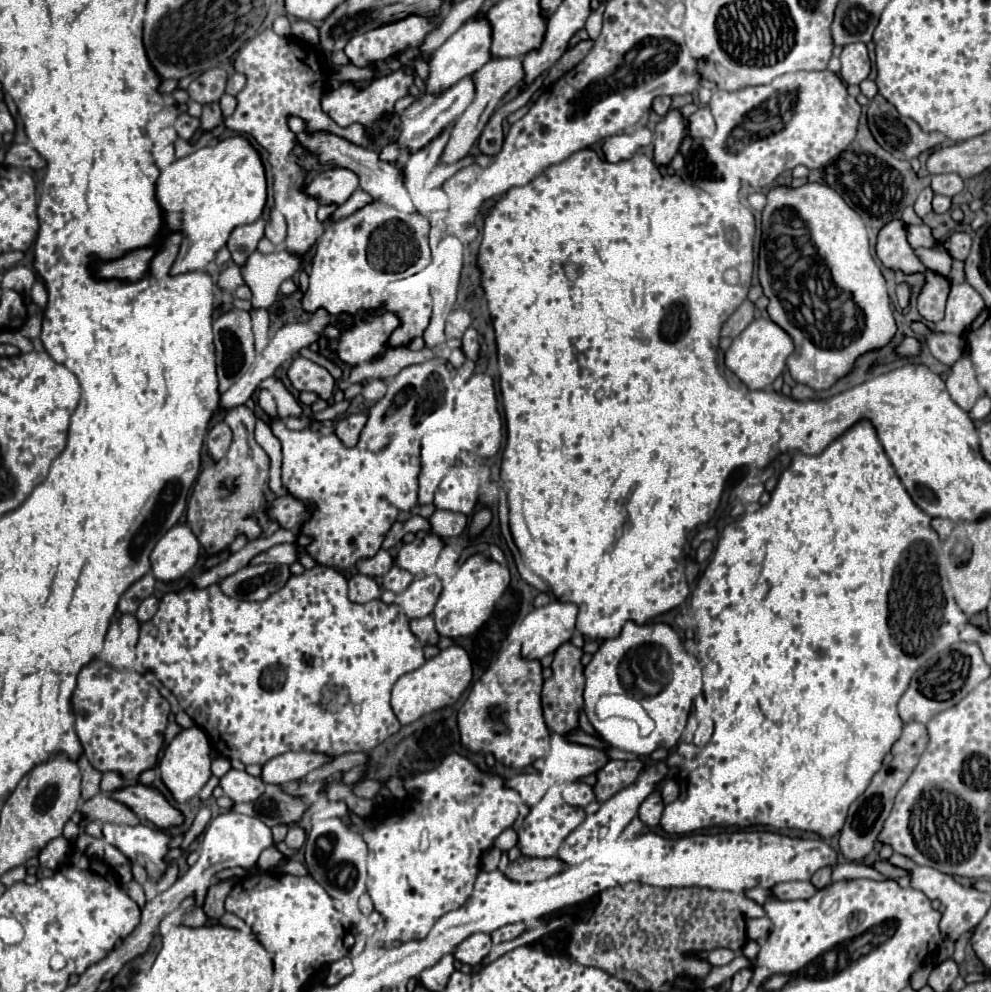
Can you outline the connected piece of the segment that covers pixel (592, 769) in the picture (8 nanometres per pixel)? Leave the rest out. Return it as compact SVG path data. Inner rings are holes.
M552 734L550 752L544 758L546 772L556 782L574 782L578 778L596 774L606 764L606 754L598 748L568 742L558 734Z

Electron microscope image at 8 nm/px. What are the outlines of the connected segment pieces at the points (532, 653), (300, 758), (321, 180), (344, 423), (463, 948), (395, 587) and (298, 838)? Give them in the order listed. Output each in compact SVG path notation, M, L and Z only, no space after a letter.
M550 602L548 606L534 608L524 622L520 624L520 642L522 642L522 658L526 660L542 660L546 654L552 654L562 642L568 642L574 634L574 622L576 622L578 606L566 604L566 602Z
M286 752L262 766L262 782L264 784L284 784L290 780L304 778L310 770L330 762L332 758L326 754L310 754L310 752Z
M330 168L318 174L308 186L310 194L318 194L322 202L338 202L344 204L354 190L358 190L358 176L348 168Z
M352 414L352 416L346 416L342 418L338 424L336 424L336 436L342 440L344 446L356 446L358 442L358 436L366 424L366 414Z
M472 934L464 942L460 942L452 954L462 964L476 966L482 962L484 956L490 954L490 950L492 950L492 940L488 934Z
M392 566L390 572L386 576L382 576L382 588L390 590L394 594L400 594L406 590L406 586L410 586L410 582L414 580L414 576L398 566Z
M290 826L288 836L286 836L286 844L288 844L290 848L298 850L298 848L302 848L302 846L304 846L304 840L306 840L304 830L302 830L302 828L298 828L298 826Z

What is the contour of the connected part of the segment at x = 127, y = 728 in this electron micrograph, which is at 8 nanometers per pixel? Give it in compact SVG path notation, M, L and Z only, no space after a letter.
M100 658L82 668L72 696L76 712L76 732L88 762L100 772L118 772L126 780L136 780L140 772L156 766L156 756L164 742L170 704L138 672L118 672Z

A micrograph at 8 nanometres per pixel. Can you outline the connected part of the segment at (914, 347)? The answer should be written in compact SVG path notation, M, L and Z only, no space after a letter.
M904 336L902 342L896 346L896 354L902 356L902 358L908 358L908 356L918 356L922 352L922 344L914 338L914 336Z

